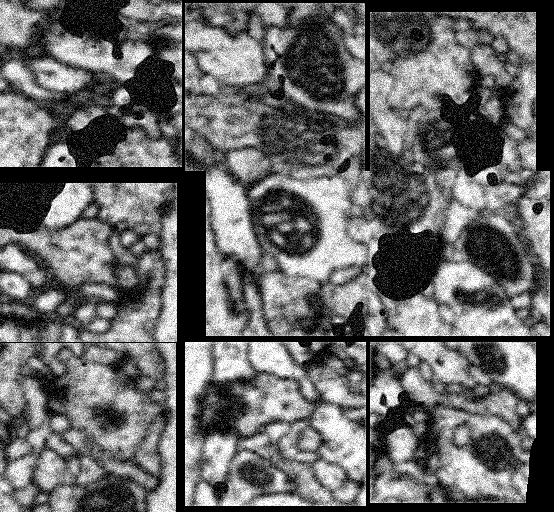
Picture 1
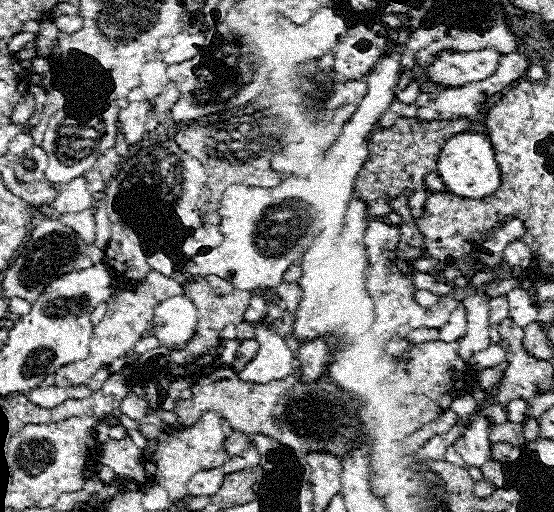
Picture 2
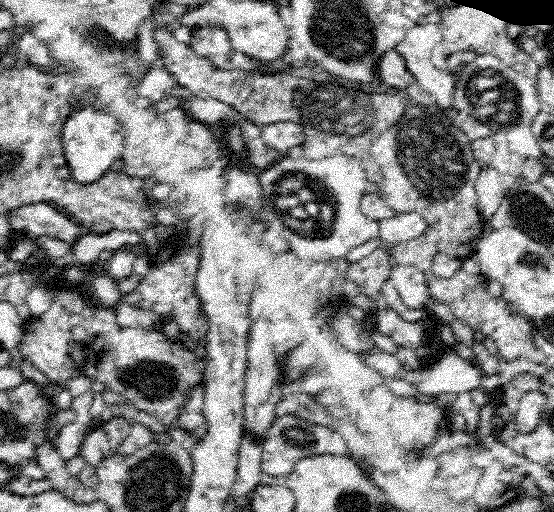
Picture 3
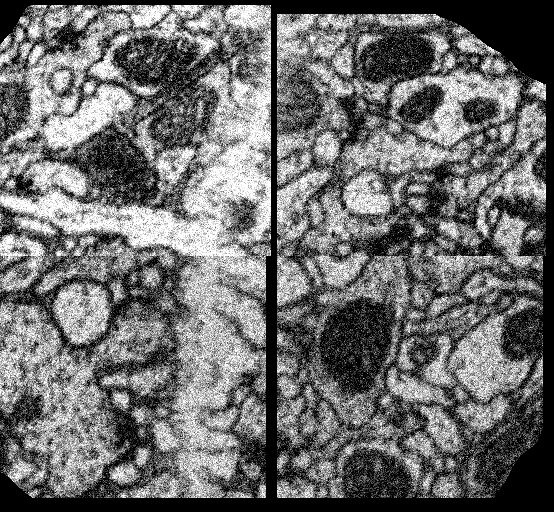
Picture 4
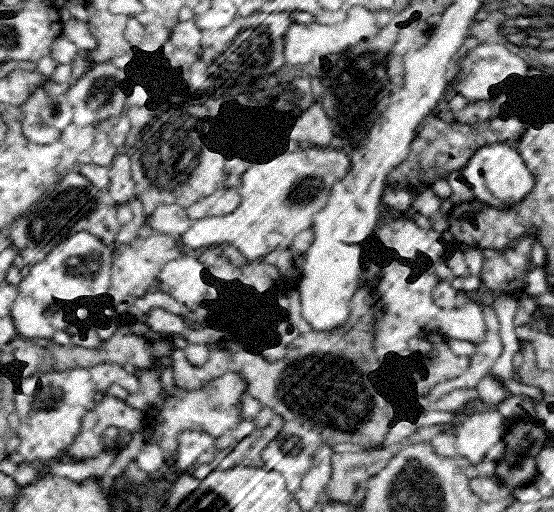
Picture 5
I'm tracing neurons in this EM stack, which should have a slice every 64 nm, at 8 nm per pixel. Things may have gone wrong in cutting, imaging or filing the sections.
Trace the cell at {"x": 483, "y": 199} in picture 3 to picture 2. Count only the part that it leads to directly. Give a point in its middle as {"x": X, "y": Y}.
{"x": 83, "y": 223}

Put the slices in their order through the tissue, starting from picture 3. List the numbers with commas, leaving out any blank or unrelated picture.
3, 1, 2, 4, 5

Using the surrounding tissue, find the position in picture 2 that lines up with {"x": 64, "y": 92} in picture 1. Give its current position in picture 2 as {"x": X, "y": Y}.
{"x": 473, "y": 79}

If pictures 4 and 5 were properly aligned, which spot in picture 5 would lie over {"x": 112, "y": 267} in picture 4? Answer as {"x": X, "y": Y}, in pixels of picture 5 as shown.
{"x": 445, "y": 167}

